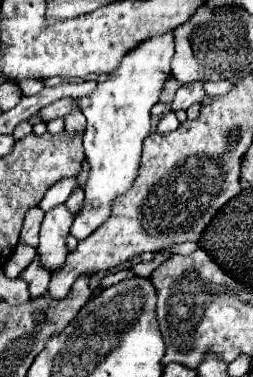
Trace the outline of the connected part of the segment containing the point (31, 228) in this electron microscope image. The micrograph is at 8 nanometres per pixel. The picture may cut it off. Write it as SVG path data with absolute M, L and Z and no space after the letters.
M40 206L28 210L23 222L19 241L37 248L39 245L39 230L43 218L44 212L42 212Z

